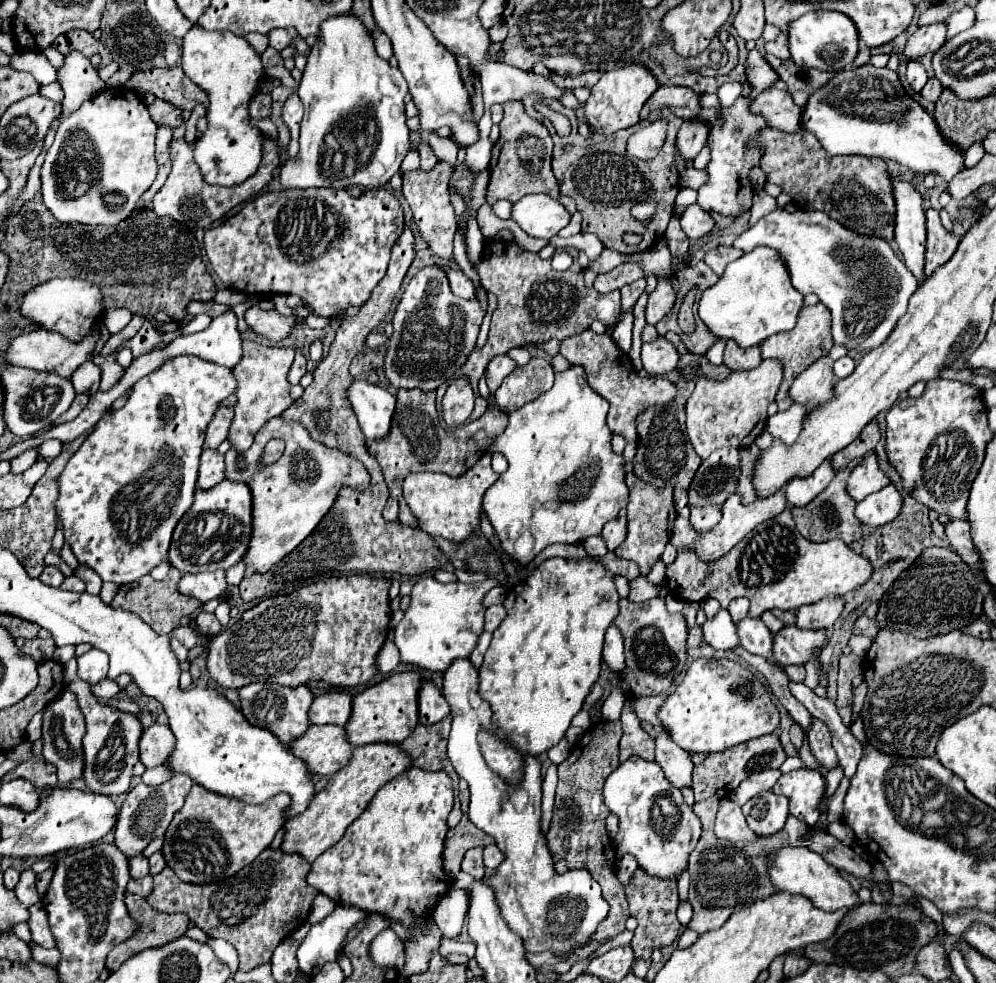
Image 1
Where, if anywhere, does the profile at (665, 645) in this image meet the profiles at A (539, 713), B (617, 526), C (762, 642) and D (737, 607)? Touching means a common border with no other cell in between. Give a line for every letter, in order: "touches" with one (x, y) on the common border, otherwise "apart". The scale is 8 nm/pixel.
A: touches (617, 611)
B: apart
C: apart
D: apart

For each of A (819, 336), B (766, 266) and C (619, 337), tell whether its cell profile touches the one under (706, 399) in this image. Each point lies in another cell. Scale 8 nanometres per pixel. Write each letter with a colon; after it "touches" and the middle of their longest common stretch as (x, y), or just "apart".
A: touches (782, 371)
B: apart
C: apart

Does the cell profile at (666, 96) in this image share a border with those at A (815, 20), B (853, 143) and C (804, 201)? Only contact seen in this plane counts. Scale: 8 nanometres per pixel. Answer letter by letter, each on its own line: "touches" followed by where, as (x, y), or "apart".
A: apart
B: apart
C: apart

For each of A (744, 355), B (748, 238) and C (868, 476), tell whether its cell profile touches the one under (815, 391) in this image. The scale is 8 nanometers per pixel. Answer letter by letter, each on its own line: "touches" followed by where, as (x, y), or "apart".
A: apart
B: touches (842, 346)
C: apart

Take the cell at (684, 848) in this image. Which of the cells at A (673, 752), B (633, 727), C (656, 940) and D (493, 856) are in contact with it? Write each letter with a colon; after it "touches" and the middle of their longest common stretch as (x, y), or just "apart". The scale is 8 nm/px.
A: touches (665, 774)
B: touches (637, 756)
C: touches (656, 875)
D: apart

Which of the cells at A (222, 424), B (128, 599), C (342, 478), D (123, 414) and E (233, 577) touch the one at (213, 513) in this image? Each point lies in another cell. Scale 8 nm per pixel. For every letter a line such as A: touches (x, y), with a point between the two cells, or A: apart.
A: apart
B: touches (178, 570)
C: touches (252, 510)
D: touches (179, 521)
E: touches (233, 565)

